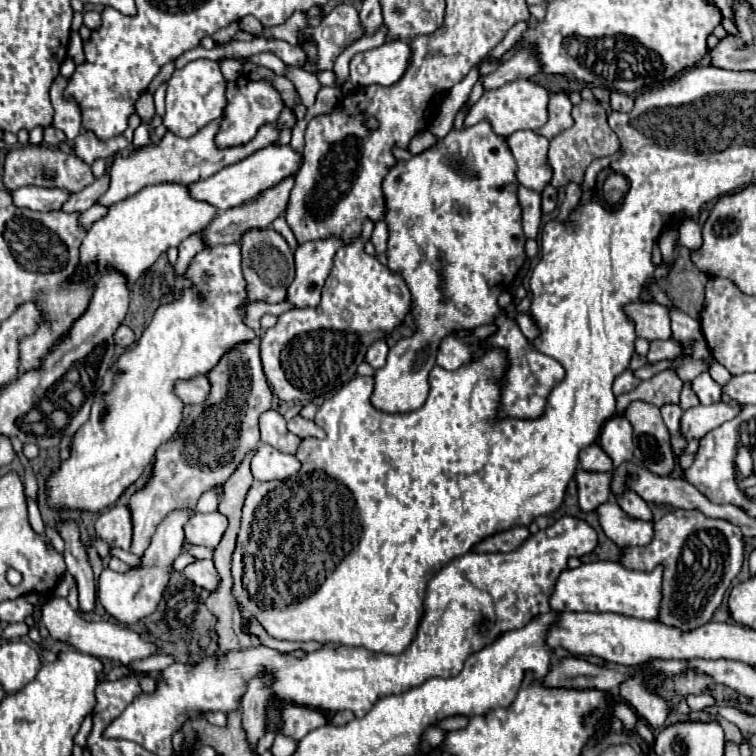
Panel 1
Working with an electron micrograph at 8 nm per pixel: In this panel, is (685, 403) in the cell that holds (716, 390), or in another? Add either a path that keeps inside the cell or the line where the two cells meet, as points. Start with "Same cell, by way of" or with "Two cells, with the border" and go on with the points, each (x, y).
Two cells, with the border (689, 382), (692, 391), (694, 391), (694, 393), (698, 396), (699, 404)

